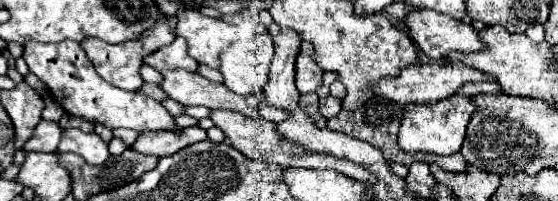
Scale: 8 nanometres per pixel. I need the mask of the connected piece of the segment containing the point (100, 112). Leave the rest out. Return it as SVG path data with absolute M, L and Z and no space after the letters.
M62 40L54 44L40 44L40 42L26 42L24 54L28 68L36 74L54 94L56 102L72 116L86 118L94 124L104 124L108 128L132 128L132 130L178 130L174 124L174 116L156 102L154 98L142 92L126 92L120 90L106 80L102 80L90 60L86 58L82 46L74 40Z

